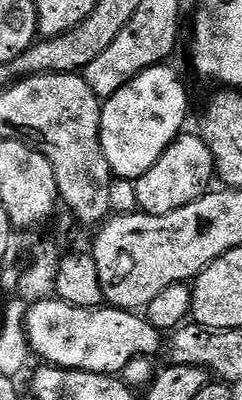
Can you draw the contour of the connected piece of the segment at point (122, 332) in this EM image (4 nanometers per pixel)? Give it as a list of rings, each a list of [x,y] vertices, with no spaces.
[[[58,299],[34,302],[28,308],[26,336],[30,352],[43,356],[48,365],[57,365],[61,369],[80,369],[86,373],[109,373],[119,375],[127,363],[134,357],[154,358],[159,348],[164,348],[165,341],[160,330],[154,329],[146,316],[129,309],[100,307],[98,309],[75,309],[69,303]]]

